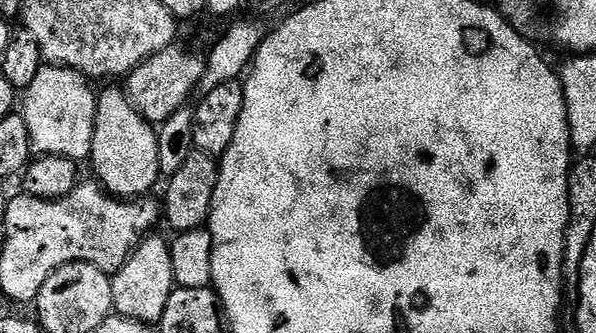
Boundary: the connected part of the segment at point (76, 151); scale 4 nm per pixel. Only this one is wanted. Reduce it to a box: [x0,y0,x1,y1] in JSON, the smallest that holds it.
[23,65,98,161]

